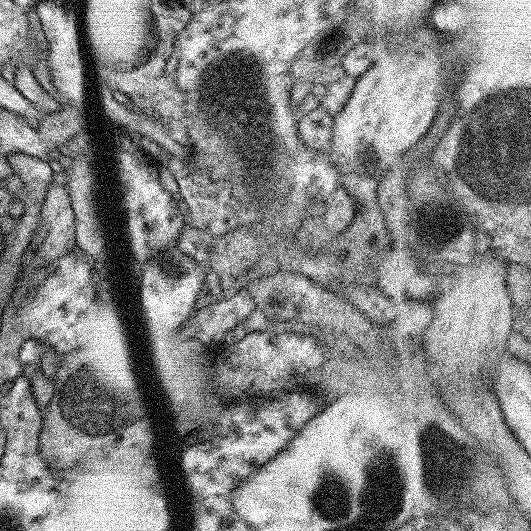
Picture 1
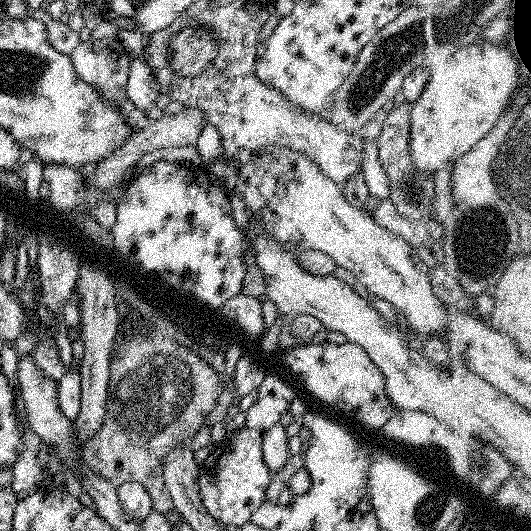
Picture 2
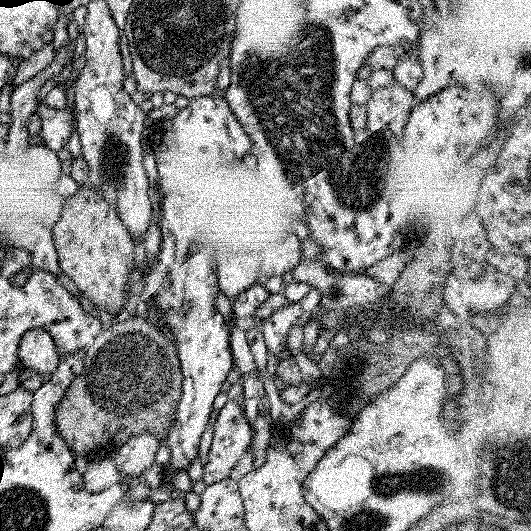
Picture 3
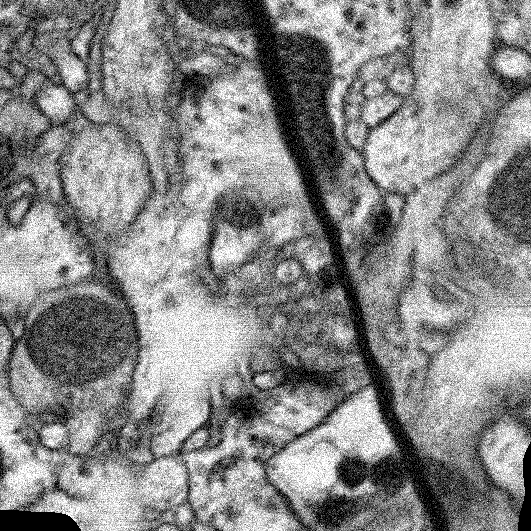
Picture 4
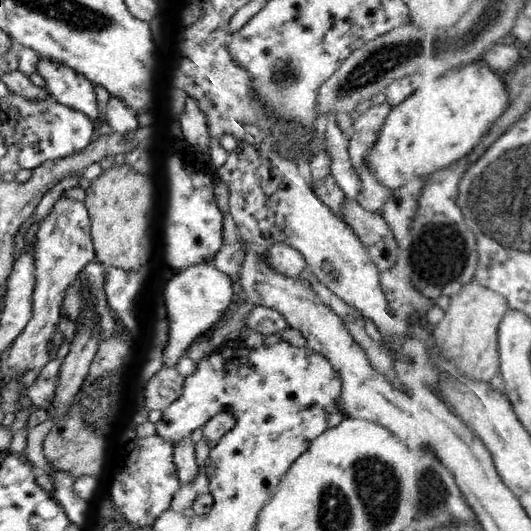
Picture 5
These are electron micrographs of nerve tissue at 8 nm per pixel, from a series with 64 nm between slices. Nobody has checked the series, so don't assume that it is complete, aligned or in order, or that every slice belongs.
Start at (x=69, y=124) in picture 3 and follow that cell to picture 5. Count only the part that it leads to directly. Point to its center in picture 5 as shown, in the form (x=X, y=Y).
(x=70, y=89)

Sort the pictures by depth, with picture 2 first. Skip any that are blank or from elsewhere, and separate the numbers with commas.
2, 5, 1, 4, 3

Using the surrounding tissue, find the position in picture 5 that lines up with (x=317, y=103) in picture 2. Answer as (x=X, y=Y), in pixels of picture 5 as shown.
(x=291, y=91)

